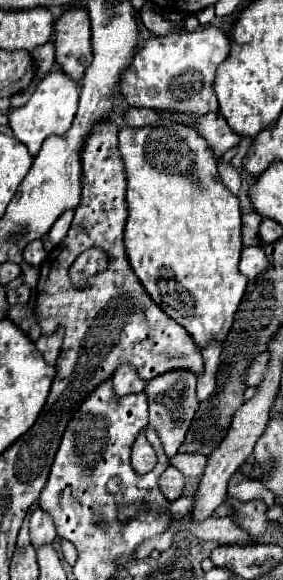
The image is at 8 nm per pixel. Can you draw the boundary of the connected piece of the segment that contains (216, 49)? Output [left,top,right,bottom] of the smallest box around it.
[121,26,229,114]

